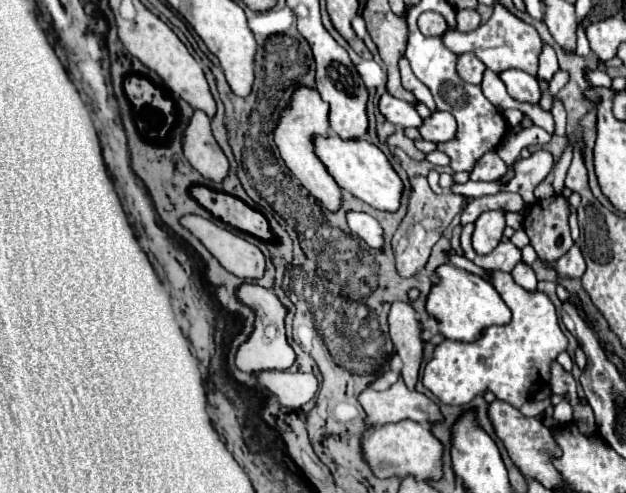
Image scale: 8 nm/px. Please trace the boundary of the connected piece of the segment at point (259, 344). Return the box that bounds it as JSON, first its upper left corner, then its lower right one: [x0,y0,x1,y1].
[236,283,296,373]

